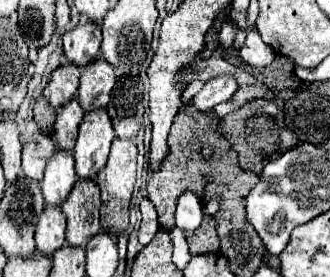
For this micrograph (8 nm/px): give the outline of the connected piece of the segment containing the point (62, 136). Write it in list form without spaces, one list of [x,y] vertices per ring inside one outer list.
[[[76,95],[58,109],[54,123],[54,137],[60,149],[70,151],[74,147],[74,139],[78,137],[78,123],[82,121],[82,115],[84,109],[80,107]]]

